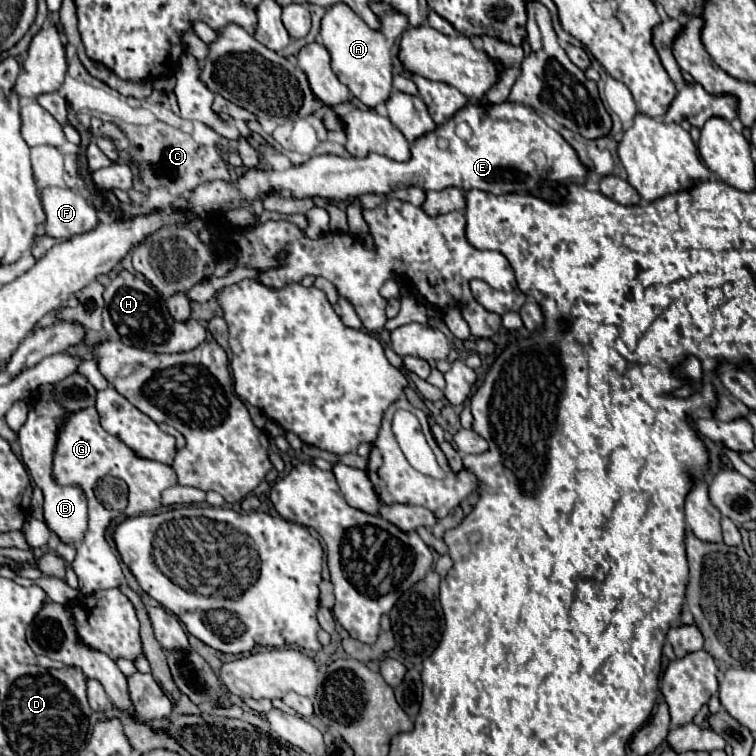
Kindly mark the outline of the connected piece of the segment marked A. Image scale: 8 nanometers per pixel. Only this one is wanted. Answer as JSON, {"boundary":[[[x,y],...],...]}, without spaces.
{"boundary":[[[344,3],[332,5],[324,19],[320,29],[320,43],[330,51],[330,67],[336,73],[336,77],[350,89],[350,93],[362,101],[368,107],[384,105],[390,99],[392,93],[392,45],[400,39],[404,29],[408,27],[408,19],[394,11],[388,3],[374,3],[374,13],[382,19],[382,29],[372,31],[354,11],[350,11]]]}

